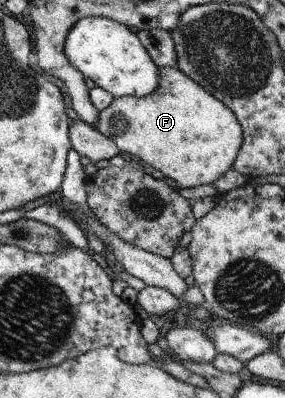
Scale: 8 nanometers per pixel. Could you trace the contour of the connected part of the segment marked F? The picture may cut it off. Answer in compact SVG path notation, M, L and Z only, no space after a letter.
M161 66L159 79L160 84L146 96L114 98L111 105L100 111L94 128L116 143L124 160L143 167L149 165L155 174L170 177L181 188L213 184L223 173L232 169L233 161L243 143L243 130L237 116L222 101L175 66Z

